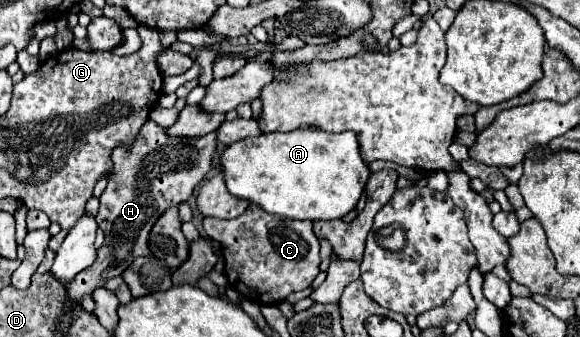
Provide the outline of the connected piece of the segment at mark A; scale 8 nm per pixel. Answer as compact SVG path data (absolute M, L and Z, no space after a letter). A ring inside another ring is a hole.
M295 129L291 133L261 133L241 139L221 153L221 171L231 195L257 203L267 213L287 219L339 219L359 201L369 179L353 131L325 133Z

